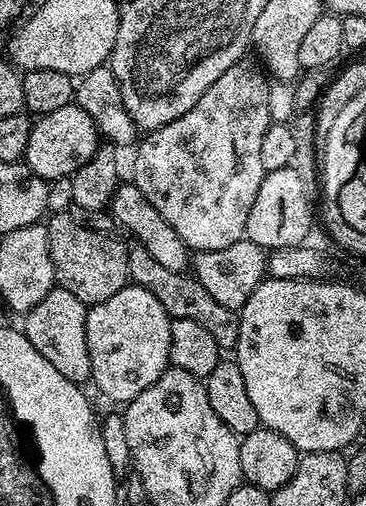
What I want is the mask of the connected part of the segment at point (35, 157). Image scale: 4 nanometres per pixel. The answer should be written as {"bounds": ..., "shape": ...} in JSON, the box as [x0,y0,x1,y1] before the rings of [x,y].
{"bounds":[23,103,99,183],"shape":[[[74,103],[59,107],[59,111],[40,114],[34,120],[23,161],[35,175],[42,177],[46,183],[52,183],[72,177],[76,169],[96,155],[98,148],[99,134],[91,115]]]}

